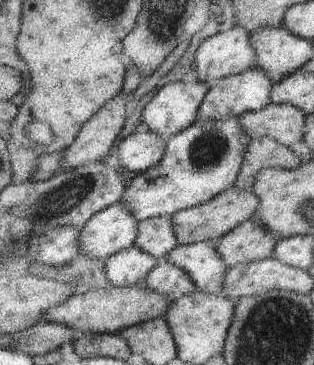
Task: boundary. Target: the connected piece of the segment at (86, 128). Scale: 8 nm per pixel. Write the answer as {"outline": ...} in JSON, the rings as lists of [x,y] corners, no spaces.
{"outline":[[[120,92],[106,103],[99,113],[83,125],[76,141],[65,151],[64,169],[72,169],[88,162],[100,162],[108,157],[126,121],[126,107],[134,99],[134,92]]]}

